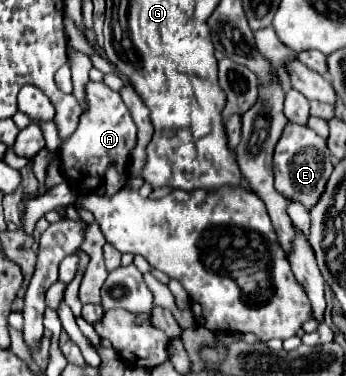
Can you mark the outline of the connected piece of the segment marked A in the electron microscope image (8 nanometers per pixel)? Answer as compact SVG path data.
M89 82L85 92L89 110L81 114L79 126L73 136L61 144L61 162L63 174L69 184L79 190L91 192L103 184L109 164L117 164L117 168L125 172L129 154L137 142L137 126L131 118L129 108L123 104L121 94L111 90L105 82Z

